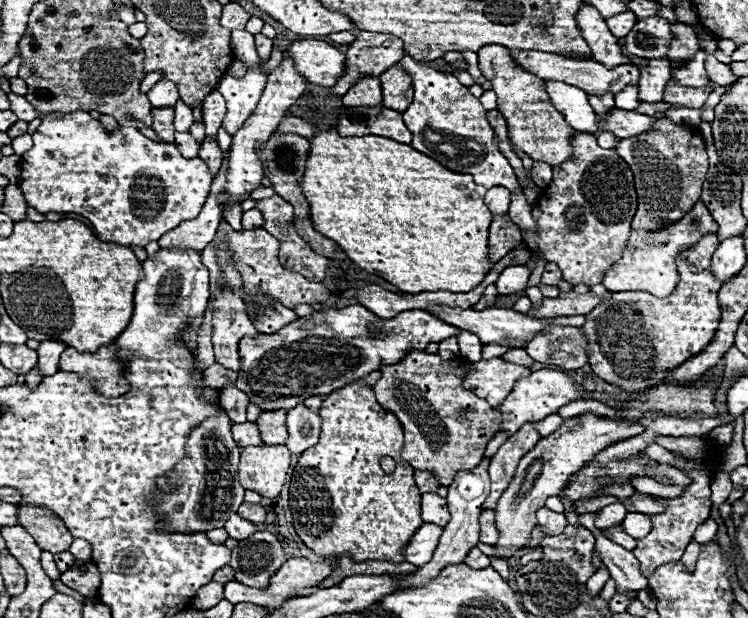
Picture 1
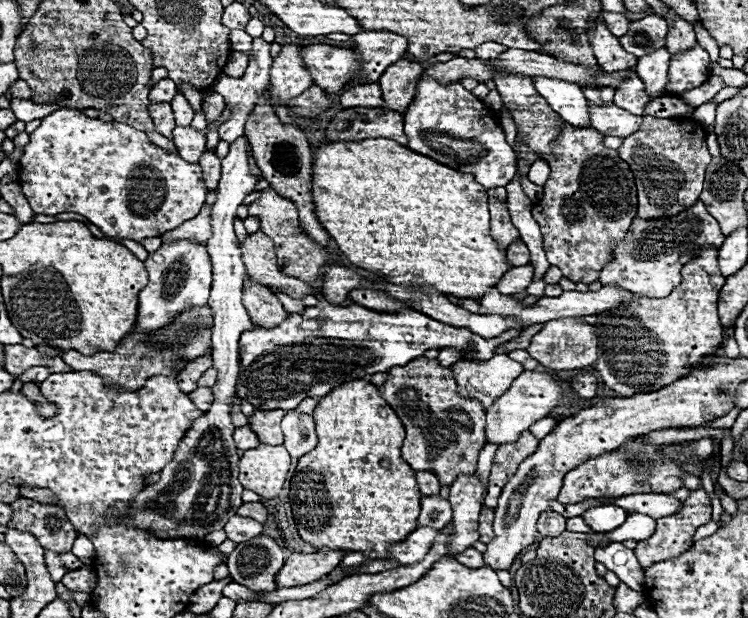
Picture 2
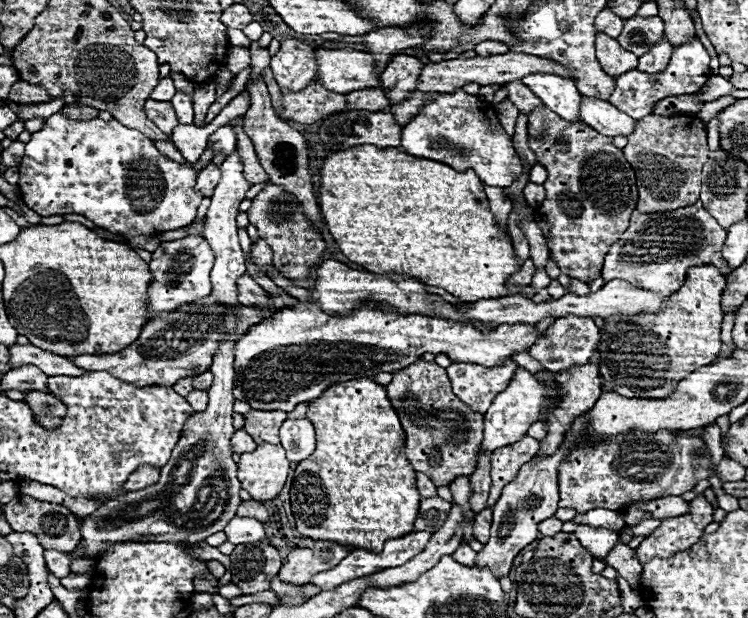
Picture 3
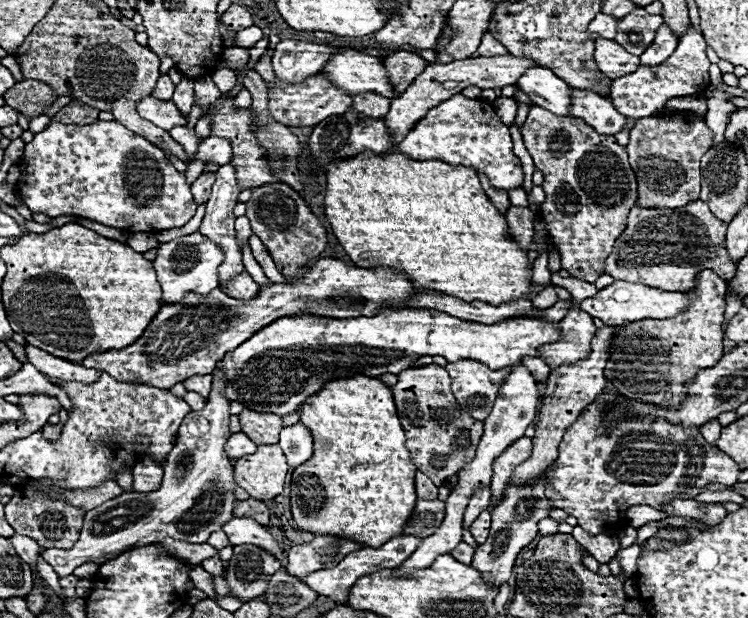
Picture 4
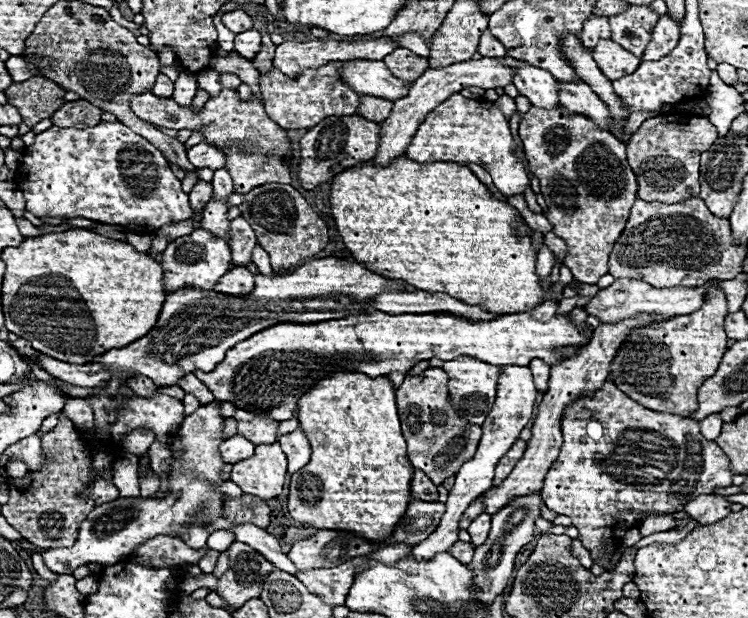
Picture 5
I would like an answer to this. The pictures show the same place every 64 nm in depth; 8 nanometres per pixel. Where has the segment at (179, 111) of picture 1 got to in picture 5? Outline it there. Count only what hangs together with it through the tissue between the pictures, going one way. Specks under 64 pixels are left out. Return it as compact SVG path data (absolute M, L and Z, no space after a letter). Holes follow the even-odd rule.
M180 72L178 80L174 82L174 100L182 106L192 104L192 98L196 94L196 74L190 72Z

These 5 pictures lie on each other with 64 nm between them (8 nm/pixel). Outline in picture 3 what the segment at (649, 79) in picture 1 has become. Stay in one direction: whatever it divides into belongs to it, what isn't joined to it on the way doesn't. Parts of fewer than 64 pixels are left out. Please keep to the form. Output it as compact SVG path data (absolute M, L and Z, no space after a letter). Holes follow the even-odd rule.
M662 36L660 42L654 44L650 52L646 52L644 56L640 56L638 68L640 68L642 72L650 72L650 74L662 72L662 68L666 68L668 60L670 60L670 56L672 56L672 50L674 50L674 48L672 48L672 44L668 42L668 38Z

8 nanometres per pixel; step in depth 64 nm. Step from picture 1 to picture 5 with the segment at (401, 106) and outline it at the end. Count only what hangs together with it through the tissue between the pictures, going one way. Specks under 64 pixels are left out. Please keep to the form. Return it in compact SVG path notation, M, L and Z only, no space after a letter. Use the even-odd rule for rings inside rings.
M406 48L394 50L390 56L384 58L384 62L390 68L390 72L394 72L394 76L398 76L400 80L416 80L428 68L426 58L414 52L406 52Z

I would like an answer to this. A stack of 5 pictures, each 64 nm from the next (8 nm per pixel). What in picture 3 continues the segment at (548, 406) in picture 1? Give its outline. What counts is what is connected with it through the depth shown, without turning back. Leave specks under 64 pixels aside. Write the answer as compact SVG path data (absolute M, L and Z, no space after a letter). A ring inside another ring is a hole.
M518 368L510 380L510 384L506 386L506 390L502 390L492 406L488 408L486 416L484 416L484 440L480 446L480 452L494 452L498 448L504 448L506 444L514 444L518 442L530 428L530 424L534 424L536 420L540 420L540 410L542 406L546 406L546 388L536 380L534 374L530 374L524 368Z

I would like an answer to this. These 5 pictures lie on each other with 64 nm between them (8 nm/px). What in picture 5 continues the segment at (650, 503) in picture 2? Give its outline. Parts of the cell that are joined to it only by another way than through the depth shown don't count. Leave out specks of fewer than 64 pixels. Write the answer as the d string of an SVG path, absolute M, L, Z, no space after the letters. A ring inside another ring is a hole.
M704 494L700 498L690 500L684 506L684 512L688 512L700 524L714 524L732 512L730 506L732 506L732 502L728 502L726 496Z

